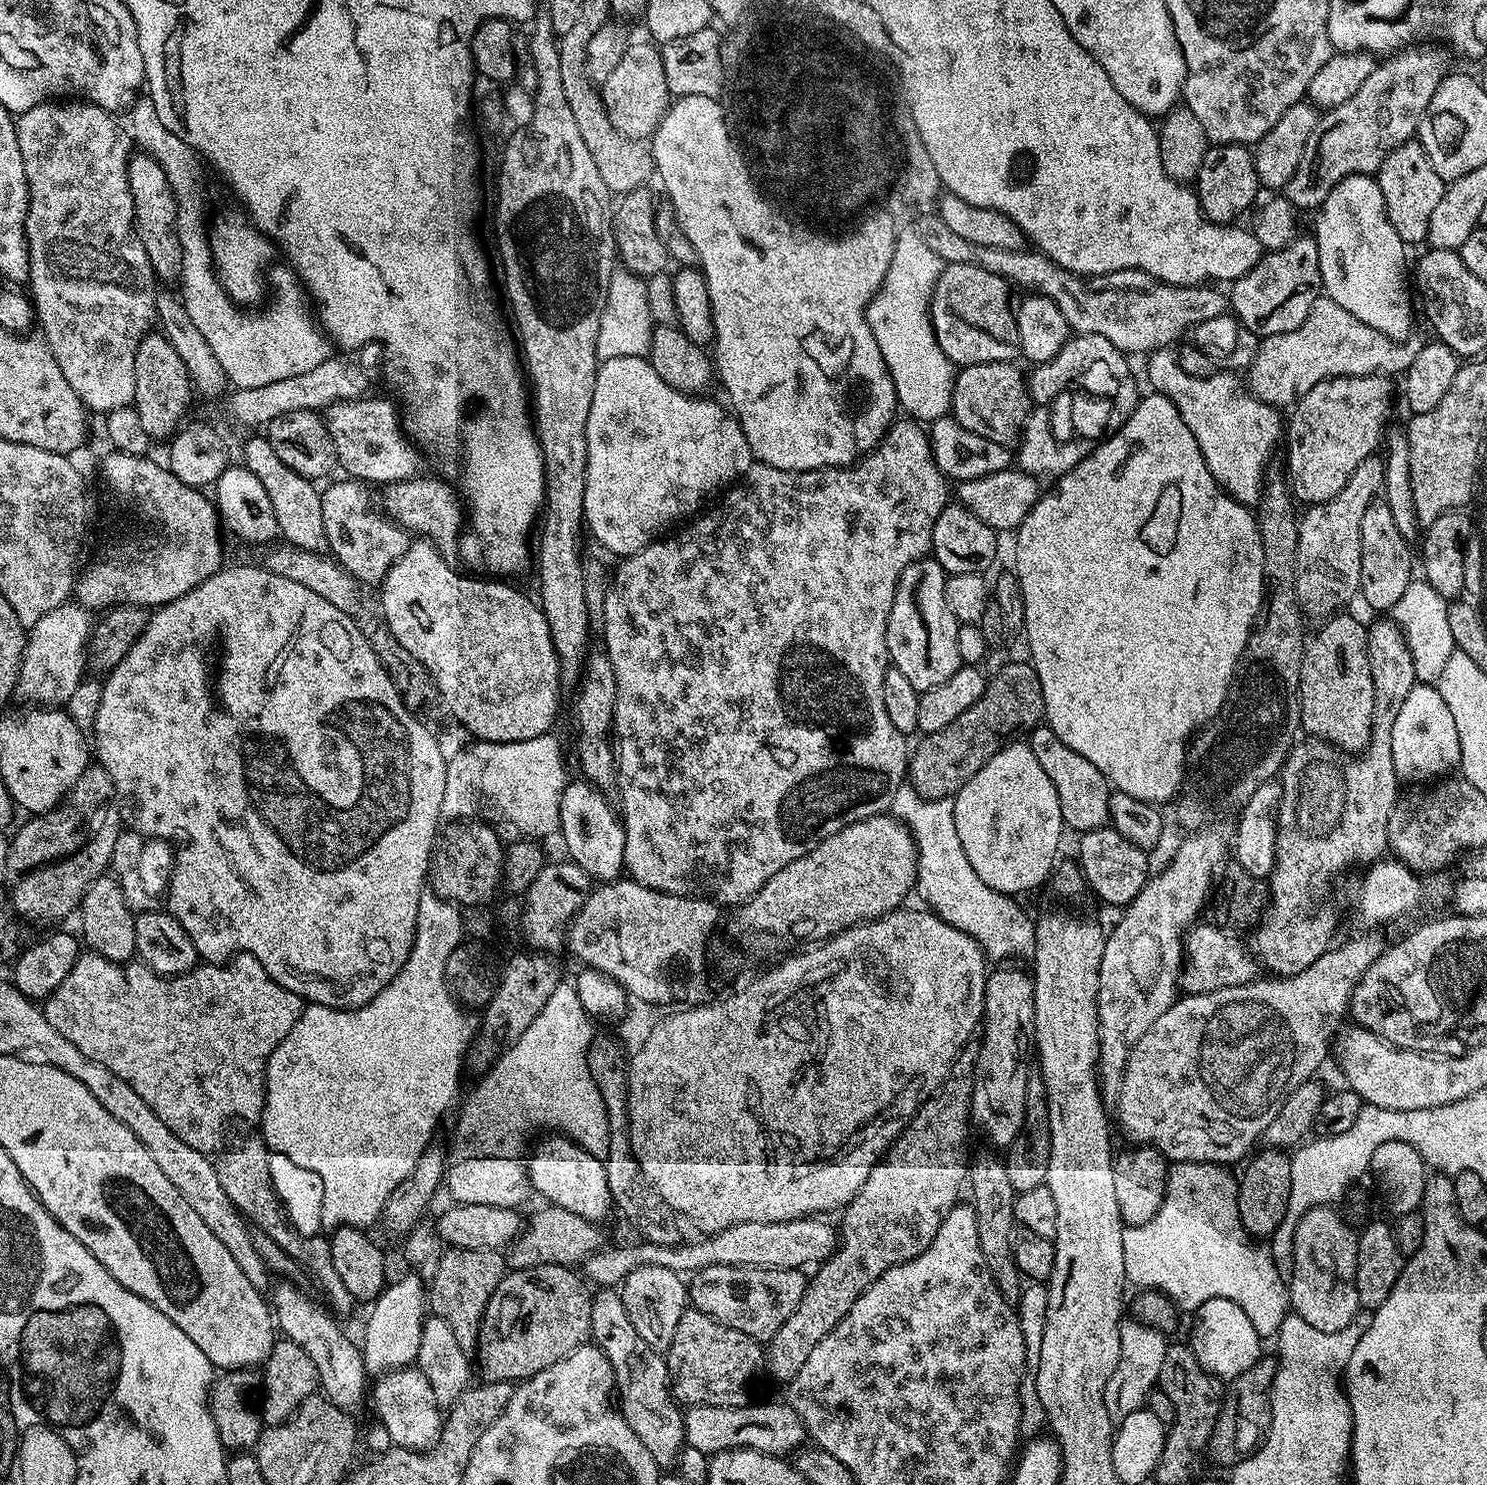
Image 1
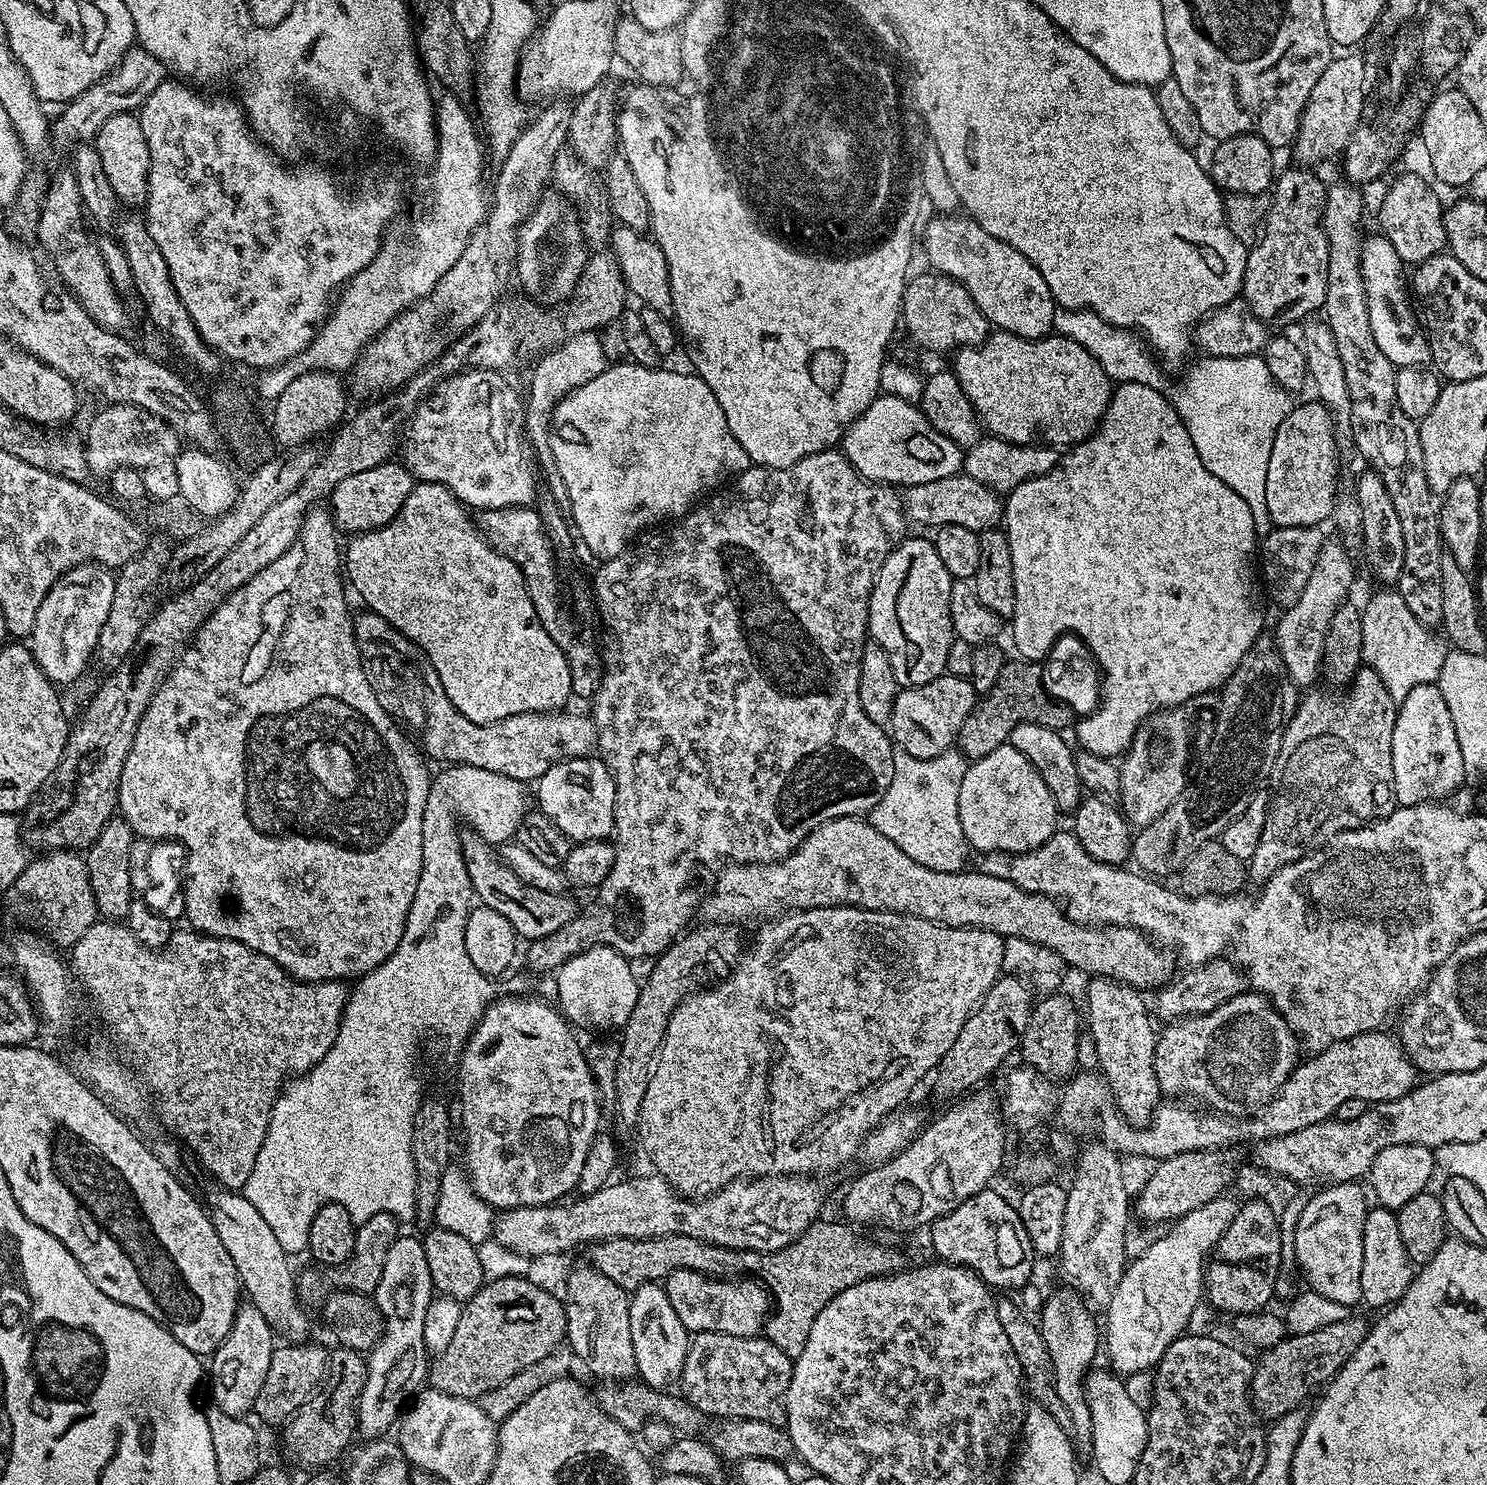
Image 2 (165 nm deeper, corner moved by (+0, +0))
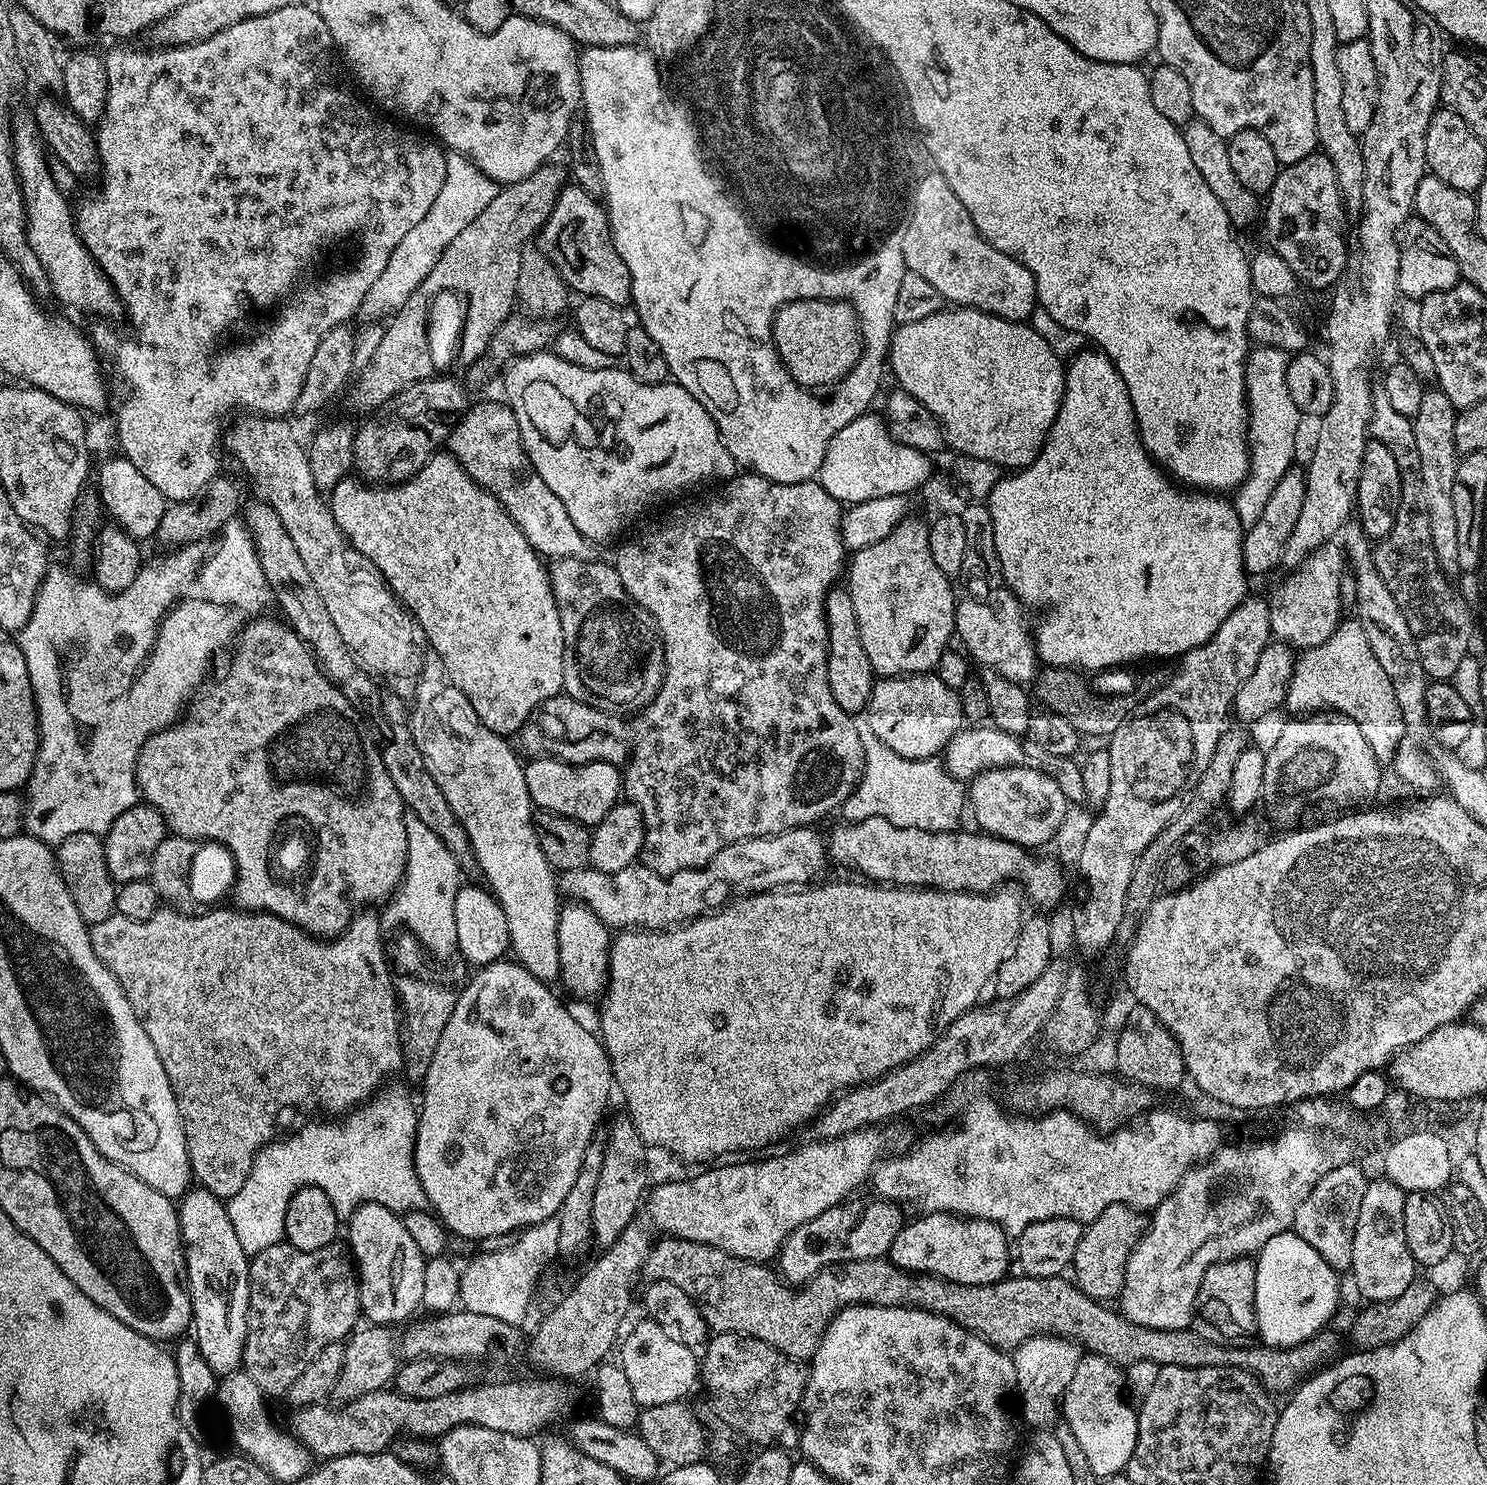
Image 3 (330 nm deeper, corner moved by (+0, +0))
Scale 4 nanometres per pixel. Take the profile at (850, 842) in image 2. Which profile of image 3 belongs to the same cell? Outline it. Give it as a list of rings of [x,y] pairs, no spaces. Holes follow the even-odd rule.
[[[812,826],[792,828],[788,832],[780,832],[777,836],[755,836],[734,842],[701,868],[691,868],[676,872],[673,876],[663,876],[647,868],[643,862],[626,866],[626,870],[617,872],[600,872],[597,868],[587,867],[569,872],[560,872],[558,888],[565,897],[585,904],[602,922],[612,930],[659,930],[703,916],[715,909],[724,907],[733,897],[751,896],[757,892],[784,890],[789,886],[808,886],[817,879],[816,875],[824,868],[826,860],[826,840],[816,833]]]

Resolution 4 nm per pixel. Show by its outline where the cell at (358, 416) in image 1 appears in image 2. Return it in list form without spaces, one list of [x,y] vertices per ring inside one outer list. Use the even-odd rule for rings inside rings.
[[[470,368],[463,372],[457,372],[456,375],[448,377],[447,380],[440,381],[433,388],[431,396],[424,397],[420,405],[416,407],[416,411],[413,412],[412,419],[408,421],[402,432],[402,452],[404,448],[402,463],[413,478],[425,484],[441,484],[442,486],[446,486],[446,490],[453,492],[459,498],[461,504],[472,510],[483,510],[485,508],[523,508],[531,505],[537,499],[536,468],[532,465],[532,462],[534,463],[534,456],[525,439],[525,405],[522,403],[521,393],[519,396],[508,385],[506,377],[507,375],[492,372],[489,368]]]

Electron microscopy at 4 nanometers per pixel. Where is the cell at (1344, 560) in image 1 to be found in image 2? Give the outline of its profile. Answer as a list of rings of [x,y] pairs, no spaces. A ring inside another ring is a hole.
[[[1325,543],[1320,551],[1316,569],[1310,574],[1306,586],[1294,603],[1287,605],[1284,617],[1276,624],[1274,635],[1274,651],[1284,663],[1284,675],[1296,685],[1297,689],[1308,690],[1322,672],[1324,647],[1326,646],[1326,630],[1330,630],[1330,622],[1334,614],[1349,599],[1348,591],[1352,588],[1352,579],[1356,570],[1348,552],[1340,544]]]

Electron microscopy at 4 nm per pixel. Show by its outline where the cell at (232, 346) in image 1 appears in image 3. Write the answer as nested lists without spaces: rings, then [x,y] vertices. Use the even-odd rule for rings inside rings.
[[[449,151],[446,157],[446,182],[442,182],[442,190],[438,190],[434,206],[430,206],[418,226],[414,226],[414,230],[410,230],[406,238],[394,246],[394,254],[390,254],[386,270],[378,274],[378,280],[374,286],[370,286],[366,298],[360,304],[361,317],[387,317],[394,314],[406,303],[410,294],[422,286],[426,274],[438,266],[438,258],[442,258],[446,246],[450,246],[450,242],[454,242],[454,238],[458,238],[458,234],[462,234],[462,230],[466,230],[466,226],[470,226],[470,222],[474,222],[474,218],[478,218],[478,214],[482,214],[490,202],[494,202],[498,191],[496,181],[491,180],[476,163],[460,152]]]

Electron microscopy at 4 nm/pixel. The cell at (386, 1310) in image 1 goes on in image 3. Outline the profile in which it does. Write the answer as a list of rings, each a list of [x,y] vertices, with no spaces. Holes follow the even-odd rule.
[[[361,1204],[347,1217],[347,1247],[358,1265],[360,1310],[365,1321],[393,1326],[421,1307],[424,1253],[418,1250],[403,1219],[381,1204]]]

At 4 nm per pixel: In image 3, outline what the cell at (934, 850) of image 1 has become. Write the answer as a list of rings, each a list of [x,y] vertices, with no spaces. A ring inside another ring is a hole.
[[[868,732],[864,736],[864,772],[860,775],[860,781],[856,789],[850,794],[850,798],[842,806],[843,819],[848,822],[865,820],[866,818],[886,818],[894,822],[894,826],[903,828],[917,828],[927,832],[951,832],[957,827],[960,815],[964,812],[964,796],[966,800],[966,788],[945,768],[939,759],[930,760],[903,760],[886,742],[878,738],[878,734]]]

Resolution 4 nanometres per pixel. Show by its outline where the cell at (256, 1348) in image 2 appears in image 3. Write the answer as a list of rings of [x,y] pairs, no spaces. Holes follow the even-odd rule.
[[[199,1186],[189,1187],[178,1204],[180,1213],[180,1238],[184,1242],[186,1257],[186,1287],[192,1299],[192,1328],[194,1339],[202,1358],[210,1362],[217,1374],[235,1372],[244,1359],[244,1343],[248,1337],[248,1303],[250,1286],[248,1285],[248,1266],[250,1257],[244,1253],[238,1243],[238,1234],[234,1234],[234,1225],[230,1223],[230,1214],[225,1201],[210,1194],[210,1190]]]

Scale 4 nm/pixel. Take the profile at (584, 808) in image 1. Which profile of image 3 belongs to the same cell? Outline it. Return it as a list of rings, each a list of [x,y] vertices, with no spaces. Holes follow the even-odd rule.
[[[550,756],[532,758],[524,764],[524,777],[533,805],[546,812],[574,818],[594,826],[621,799],[622,772],[617,765],[596,760],[593,764],[568,764]]]

